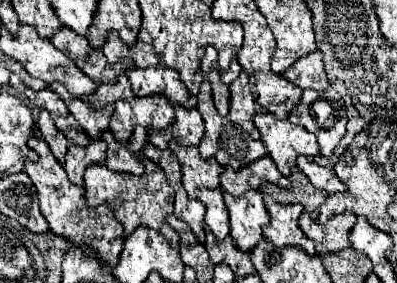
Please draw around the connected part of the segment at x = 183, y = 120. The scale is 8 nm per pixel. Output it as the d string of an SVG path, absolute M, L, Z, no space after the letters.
M175 105L175 125L171 125L171 129L163 129L163 133L149 133L149 143L159 149L167 147L171 139L179 141L179 145L199 145L203 131L203 119L197 109L183 109L183 105Z

